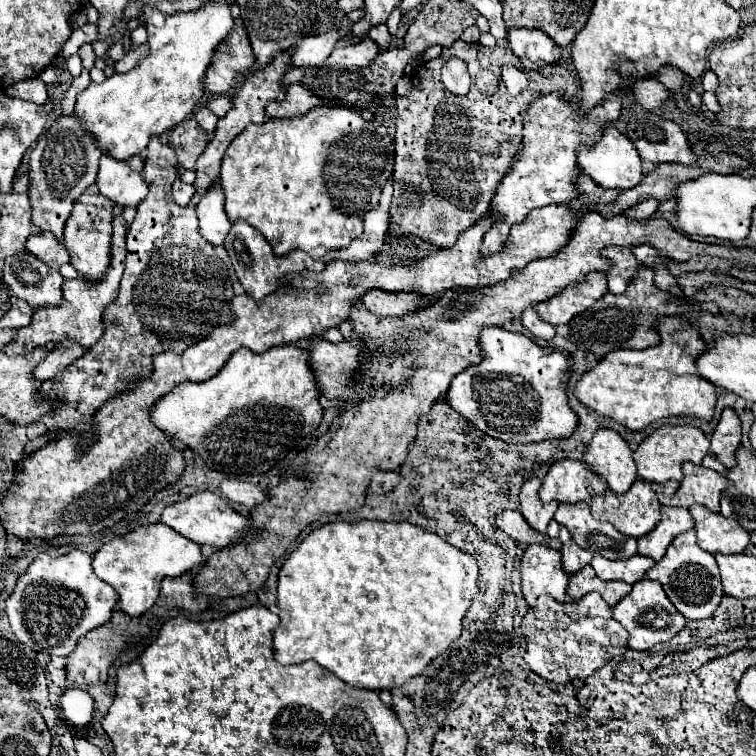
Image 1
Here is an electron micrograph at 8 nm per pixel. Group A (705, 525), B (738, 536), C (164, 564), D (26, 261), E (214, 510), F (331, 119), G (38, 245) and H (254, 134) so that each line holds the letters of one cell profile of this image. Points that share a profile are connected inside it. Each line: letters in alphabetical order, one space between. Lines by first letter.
A B
C
D
E
F H
G

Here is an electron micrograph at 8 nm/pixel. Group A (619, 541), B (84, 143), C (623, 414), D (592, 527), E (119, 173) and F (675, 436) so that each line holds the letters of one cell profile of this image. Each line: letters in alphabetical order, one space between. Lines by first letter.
A D
B
C
E
F

